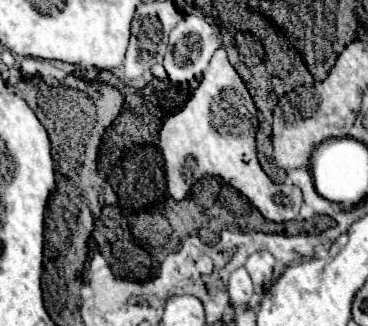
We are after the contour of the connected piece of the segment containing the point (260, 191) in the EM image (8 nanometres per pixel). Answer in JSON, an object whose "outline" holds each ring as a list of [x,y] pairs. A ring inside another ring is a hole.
{"outline":[[[219,48],[203,80],[189,102],[177,114],[169,116],[159,132],[158,147],[165,158],[165,178],[173,200],[183,200],[191,186],[203,176],[221,176],[239,190],[249,202],[271,222],[295,220],[301,208],[301,190],[297,186],[273,184],[263,172],[255,150],[257,108],[249,96],[241,76],[227,60],[227,52]]]}

